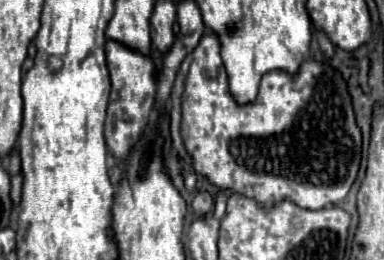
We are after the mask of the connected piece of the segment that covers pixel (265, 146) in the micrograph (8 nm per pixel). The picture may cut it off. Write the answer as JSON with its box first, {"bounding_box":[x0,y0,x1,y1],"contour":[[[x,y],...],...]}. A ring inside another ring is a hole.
{"bounding_box":[170,33,362,209],"contour":[[[210,33],[204,35],[198,47],[182,61],[172,99],[174,107],[172,107],[170,135],[174,149],[184,161],[192,163],[196,173],[204,175],[218,189],[232,189],[236,193],[256,199],[266,207],[280,203],[282,199],[290,199],[302,209],[322,209],[340,203],[348,195],[358,175],[362,135],[360,129],[356,127],[346,83],[340,77],[340,73],[334,71],[330,65],[320,65],[306,59],[300,71],[292,79],[284,71],[270,71],[262,77],[256,103],[240,107],[230,99],[228,77],[220,59],[220,43],[218,37]],[[180,95],[184,113],[182,125],[180,125]]]}

